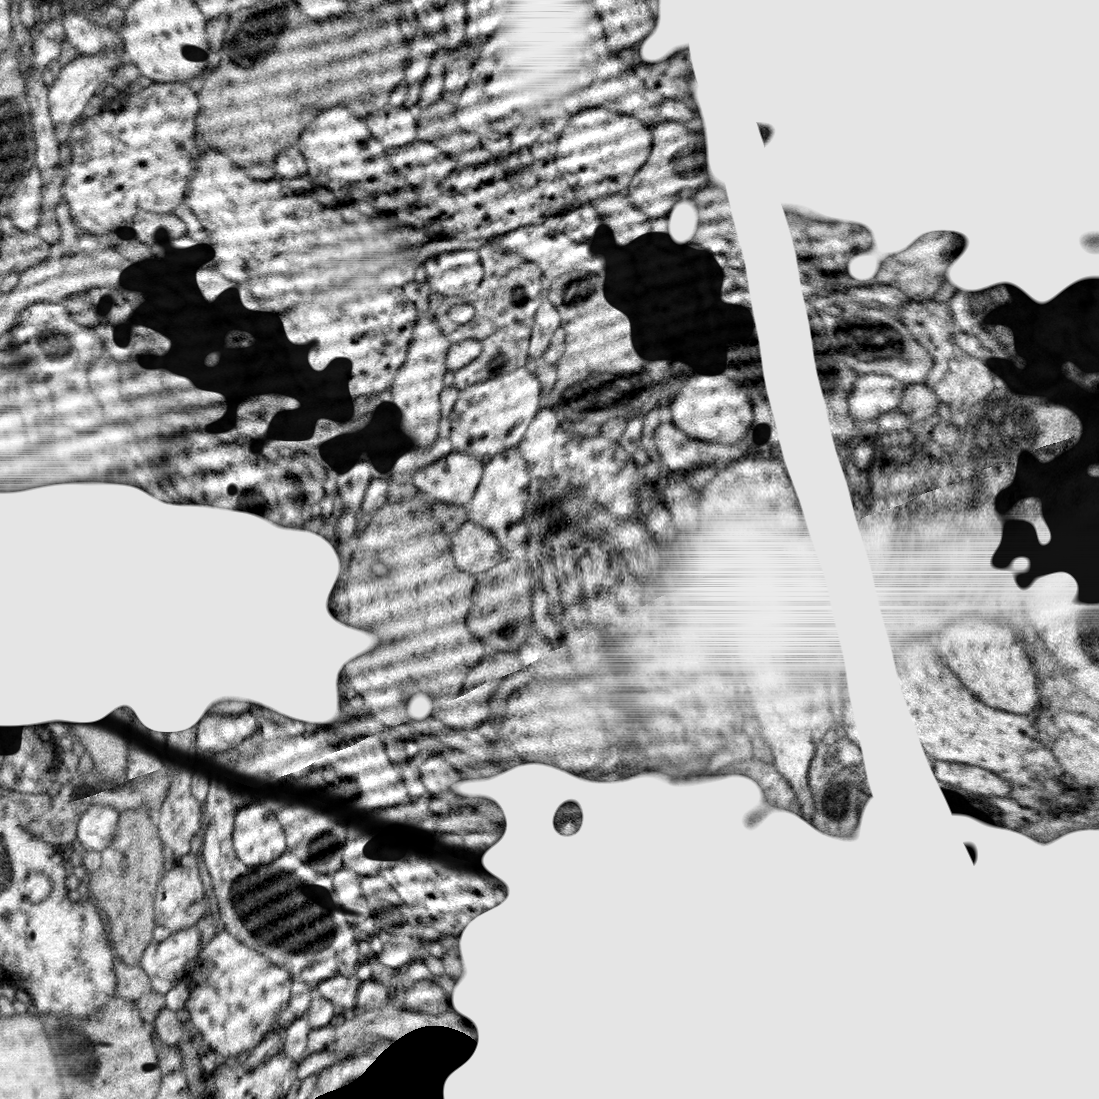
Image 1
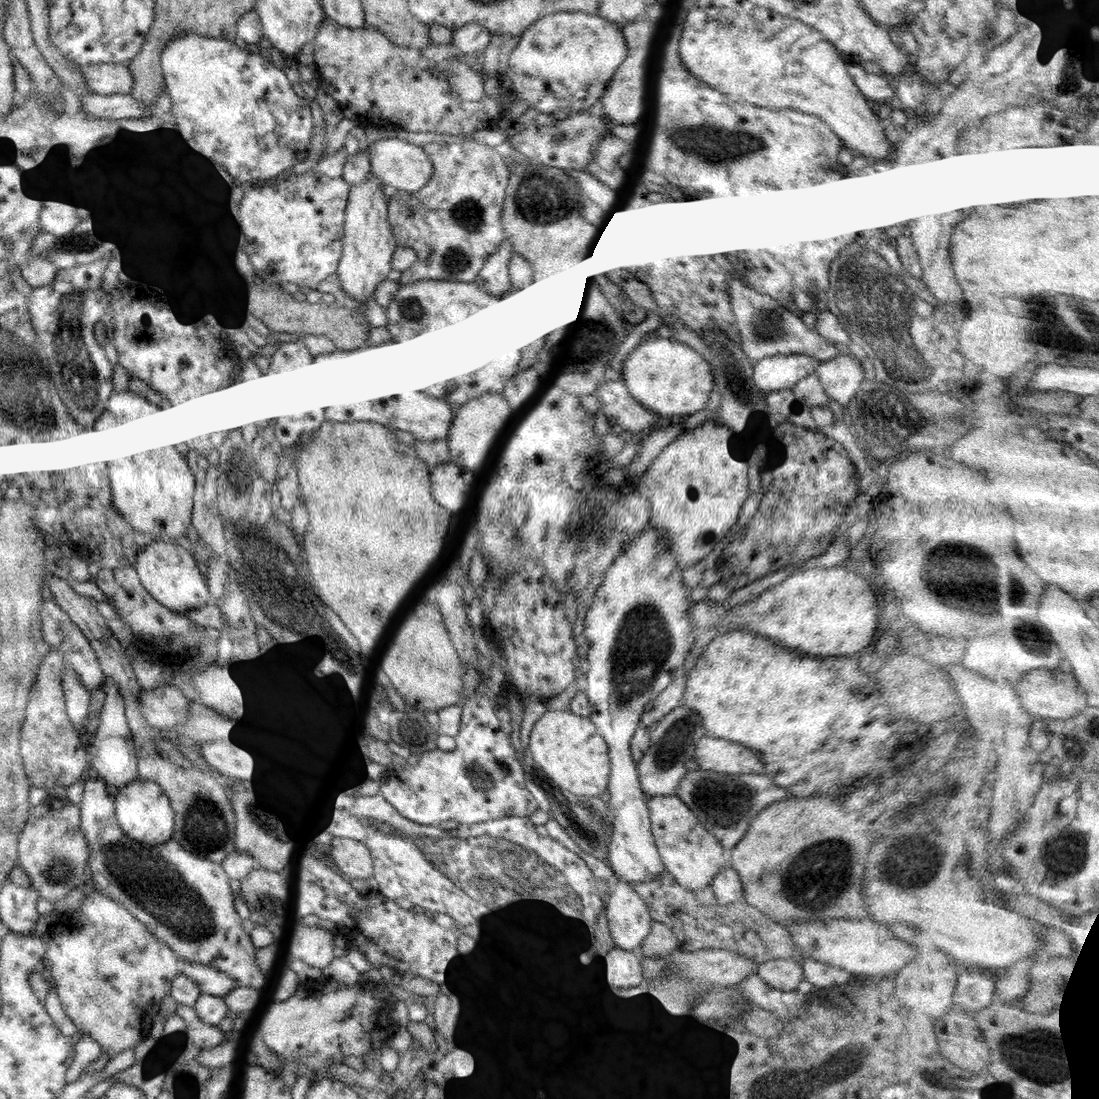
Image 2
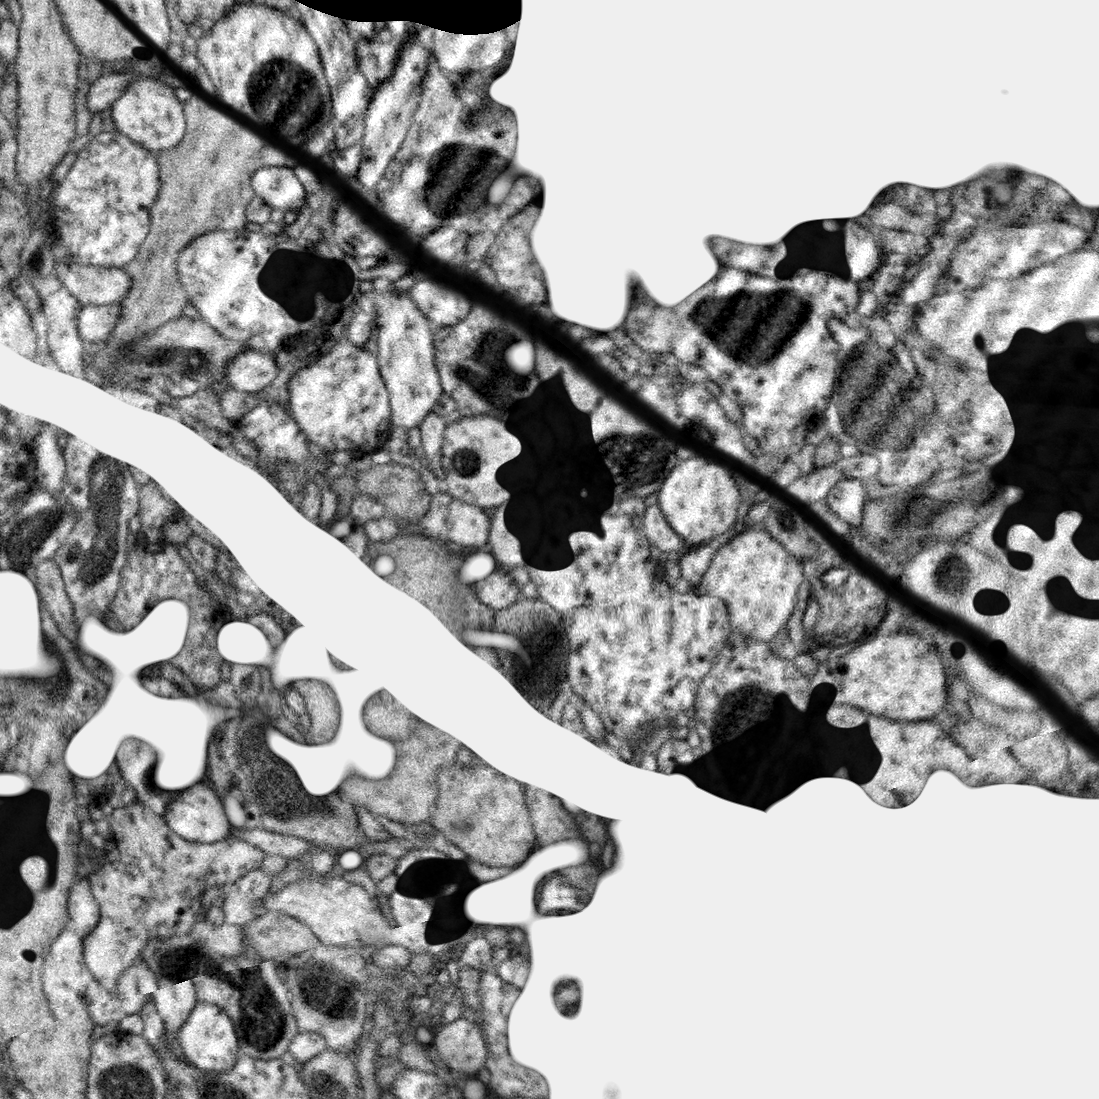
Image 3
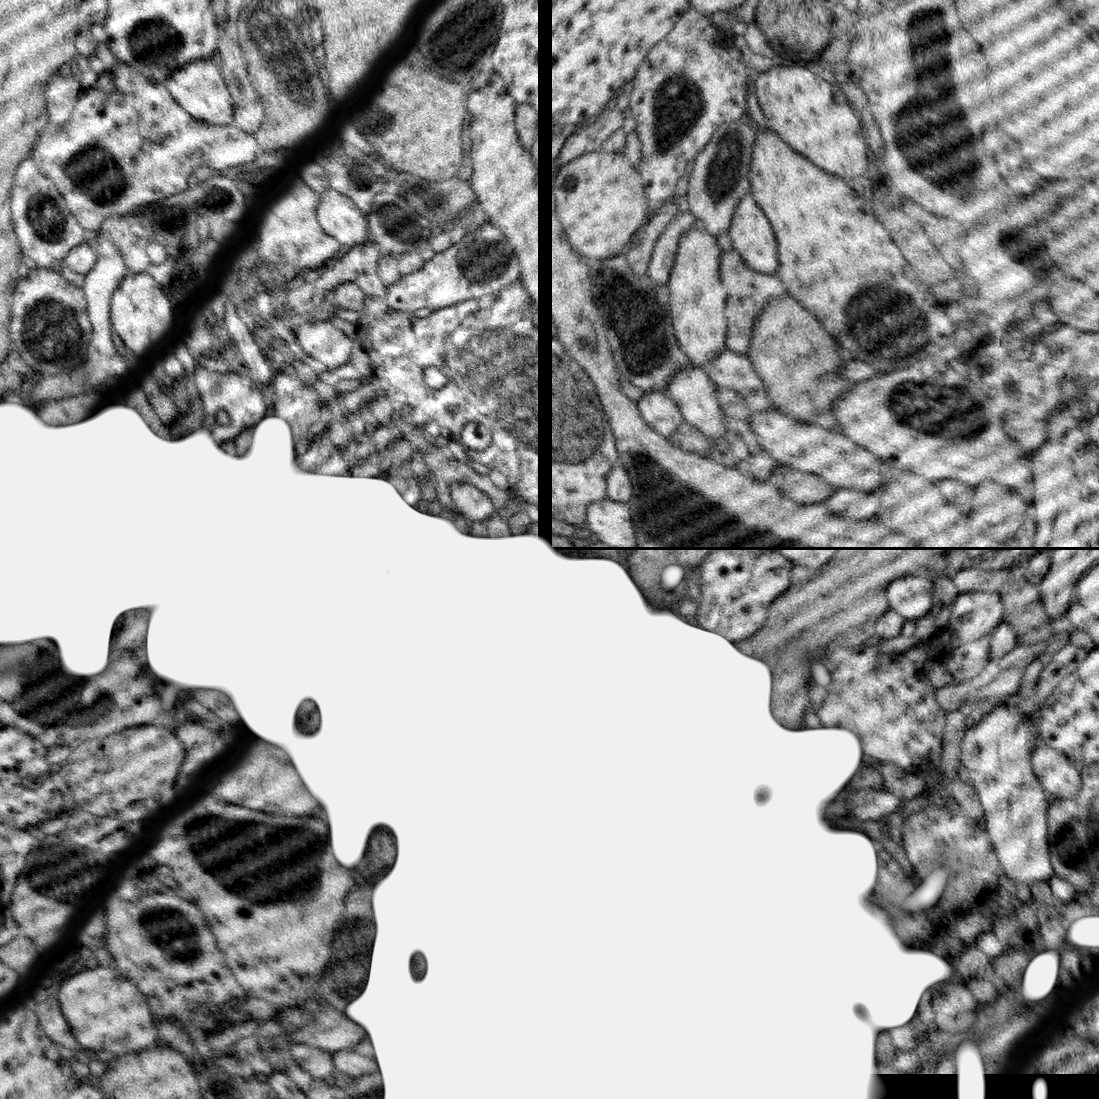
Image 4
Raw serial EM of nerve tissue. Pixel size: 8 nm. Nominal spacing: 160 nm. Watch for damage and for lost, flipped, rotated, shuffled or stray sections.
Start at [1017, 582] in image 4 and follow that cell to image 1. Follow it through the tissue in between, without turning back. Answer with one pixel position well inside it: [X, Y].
[437, 124]

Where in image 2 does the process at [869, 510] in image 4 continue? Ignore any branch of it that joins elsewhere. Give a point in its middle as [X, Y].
[785, 975]

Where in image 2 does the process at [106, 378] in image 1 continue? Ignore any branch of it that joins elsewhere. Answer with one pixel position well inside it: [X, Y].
[60, 217]

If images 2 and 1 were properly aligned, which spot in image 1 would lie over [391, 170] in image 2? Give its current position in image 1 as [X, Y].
[445, 277]

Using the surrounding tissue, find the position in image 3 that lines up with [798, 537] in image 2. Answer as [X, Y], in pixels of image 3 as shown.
[864, 608]

